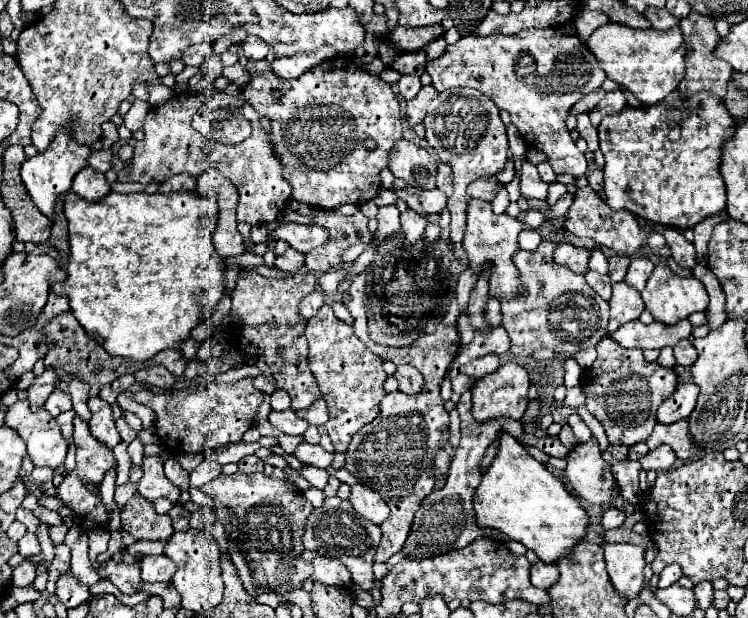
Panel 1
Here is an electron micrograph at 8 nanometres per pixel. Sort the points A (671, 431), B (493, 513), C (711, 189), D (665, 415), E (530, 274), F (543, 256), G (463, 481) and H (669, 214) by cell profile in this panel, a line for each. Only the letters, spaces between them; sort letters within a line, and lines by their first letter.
A
B
C H
D
E F
G

